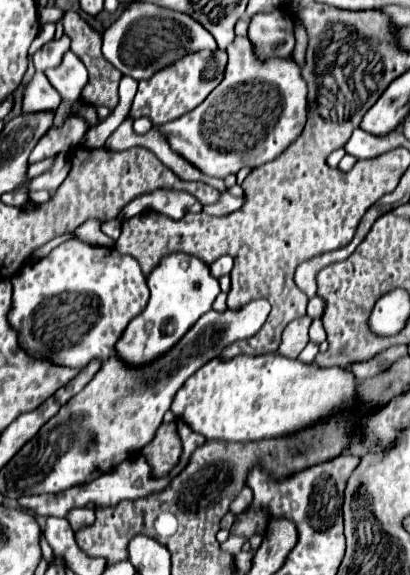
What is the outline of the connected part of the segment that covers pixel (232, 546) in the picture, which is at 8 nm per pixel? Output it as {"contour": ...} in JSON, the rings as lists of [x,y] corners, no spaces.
{"contour":[[[230,536],[224,544],[220,544],[220,548],[224,550],[224,552],[228,552],[228,554],[232,554],[232,556],[236,556],[240,550],[242,550],[242,544],[244,544],[246,540],[244,538],[238,538],[238,536]]]}

